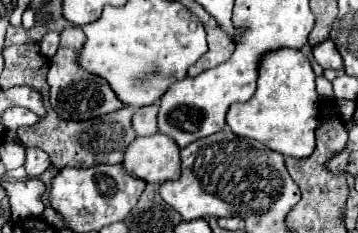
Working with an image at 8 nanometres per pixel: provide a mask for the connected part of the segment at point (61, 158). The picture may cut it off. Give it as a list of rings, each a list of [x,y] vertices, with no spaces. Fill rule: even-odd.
[[[50,104],[46,110],[48,110],[46,118],[40,118],[34,126],[20,128],[18,132],[24,146],[42,148],[46,154],[50,154],[50,160],[56,168],[64,168],[64,166],[88,168],[92,164],[120,164],[128,144],[136,138],[136,132],[132,128],[134,110],[130,106],[94,120],[84,120],[84,122],[60,120],[60,116],[56,116]]]

